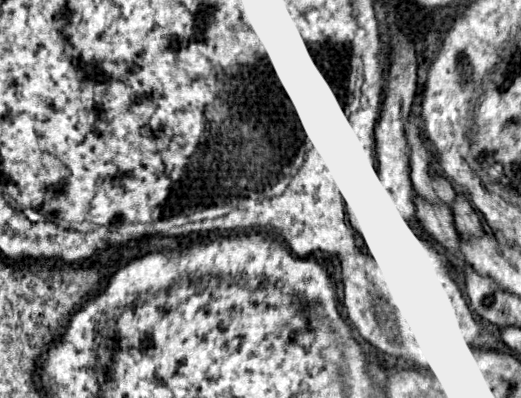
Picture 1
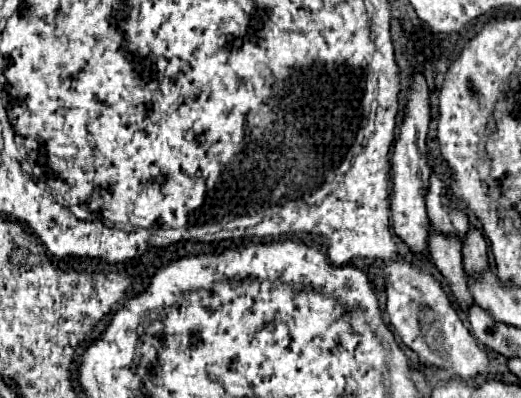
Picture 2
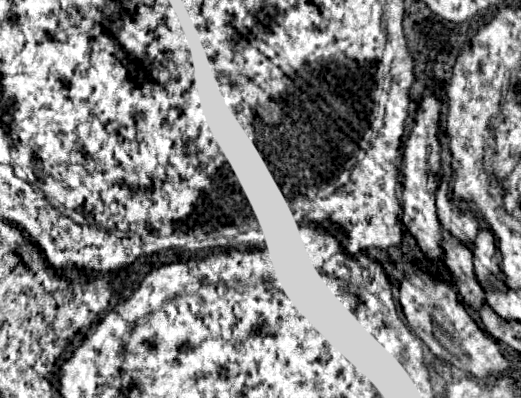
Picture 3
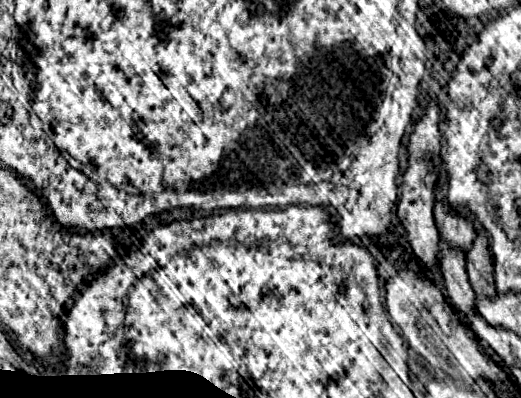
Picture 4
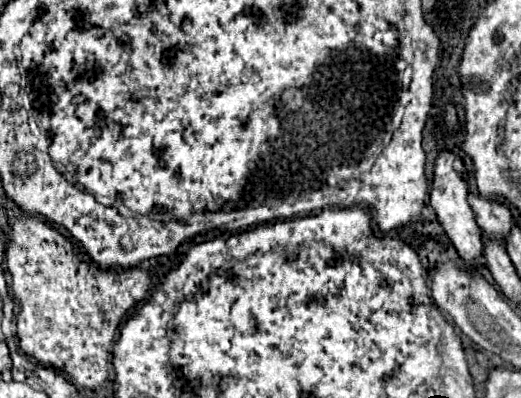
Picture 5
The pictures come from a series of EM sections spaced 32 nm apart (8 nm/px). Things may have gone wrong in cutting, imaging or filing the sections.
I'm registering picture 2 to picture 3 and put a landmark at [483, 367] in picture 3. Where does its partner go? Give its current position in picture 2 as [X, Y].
[473, 374]

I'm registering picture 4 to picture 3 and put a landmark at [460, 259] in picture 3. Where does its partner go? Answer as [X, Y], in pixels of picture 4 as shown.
[452, 255]

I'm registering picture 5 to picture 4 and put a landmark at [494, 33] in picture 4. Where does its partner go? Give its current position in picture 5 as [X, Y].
[499, 10]

